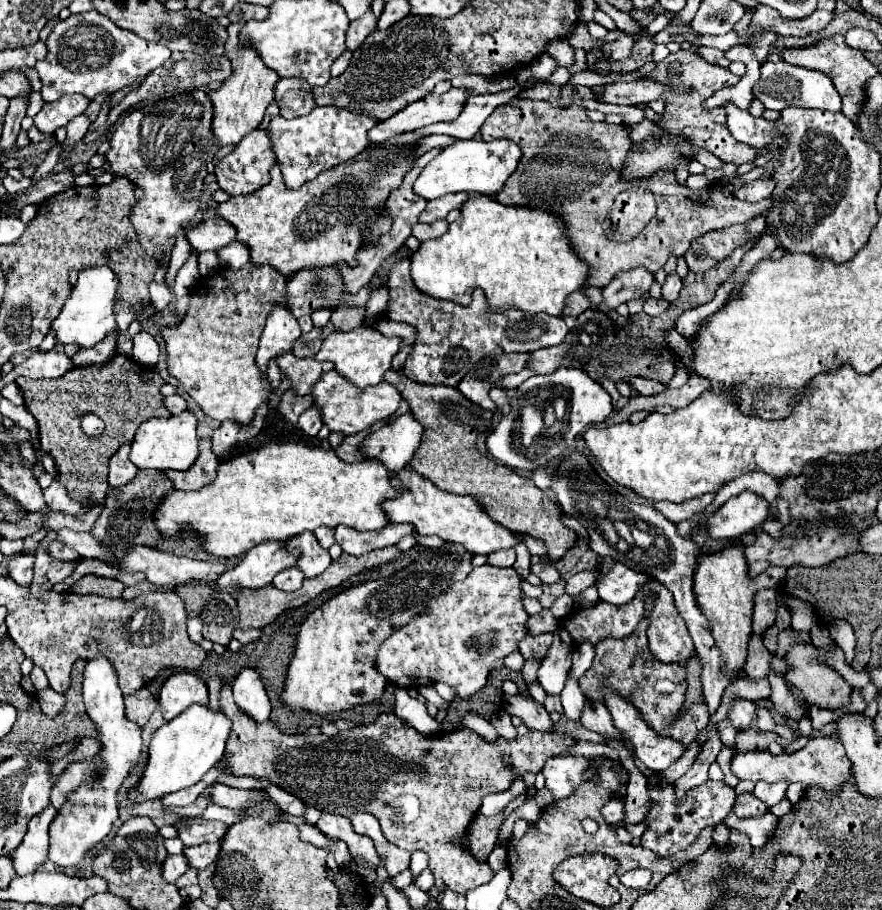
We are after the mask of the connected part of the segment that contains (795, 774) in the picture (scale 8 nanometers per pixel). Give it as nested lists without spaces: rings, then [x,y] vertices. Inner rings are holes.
[[[837,733],[813,737],[809,743],[795,751],[785,755],[771,755],[769,751],[749,751],[749,753],[737,753],[731,759],[731,771],[739,779],[751,779],[751,781],[789,781],[789,783],[801,783],[803,787],[821,787],[827,795],[835,795],[839,787],[849,779],[849,759],[845,759],[845,749],[837,737]]]

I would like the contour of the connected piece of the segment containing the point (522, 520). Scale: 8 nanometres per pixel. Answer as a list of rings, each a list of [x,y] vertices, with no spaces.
[[[387,371],[385,381],[393,383],[401,397],[409,403],[409,409],[413,417],[423,425],[425,433],[421,437],[421,445],[415,451],[415,455],[409,461],[409,467],[441,487],[443,491],[455,493],[455,495],[471,495],[477,499],[477,503],[483,505],[487,515],[503,525],[505,529],[521,535],[537,537],[545,543],[547,555],[557,561],[563,557],[563,553],[575,545],[577,535],[575,531],[567,529],[561,523],[561,509],[553,501],[545,497],[541,489],[535,487],[535,483],[519,475],[517,471],[497,463],[491,457],[485,457],[477,451],[475,443],[477,437],[487,429],[491,423],[493,413],[477,407],[469,399],[465,399],[455,387],[447,385],[421,385],[407,377],[399,377],[395,371]]]

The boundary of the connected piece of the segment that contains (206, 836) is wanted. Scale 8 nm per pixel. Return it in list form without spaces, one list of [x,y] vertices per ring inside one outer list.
[[[189,817],[185,819],[183,827],[177,827],[177,837],[185,843],[185,847],[191,847],[191,845],[201,845],[201,843],[221,841],[225,831],[227,831],[227,825],[223,821]]]

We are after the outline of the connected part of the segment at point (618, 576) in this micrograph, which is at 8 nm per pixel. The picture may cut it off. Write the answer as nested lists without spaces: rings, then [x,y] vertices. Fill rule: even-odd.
[[[615,561],[605,575],[597,575],[595,585],[601,601],[621,605],[633,599],[633,595],[637,593],[637,587],[641,587],[645,579],[649,579],[649,575],[637,575],[637,571],[631,571],[623,563]]]

